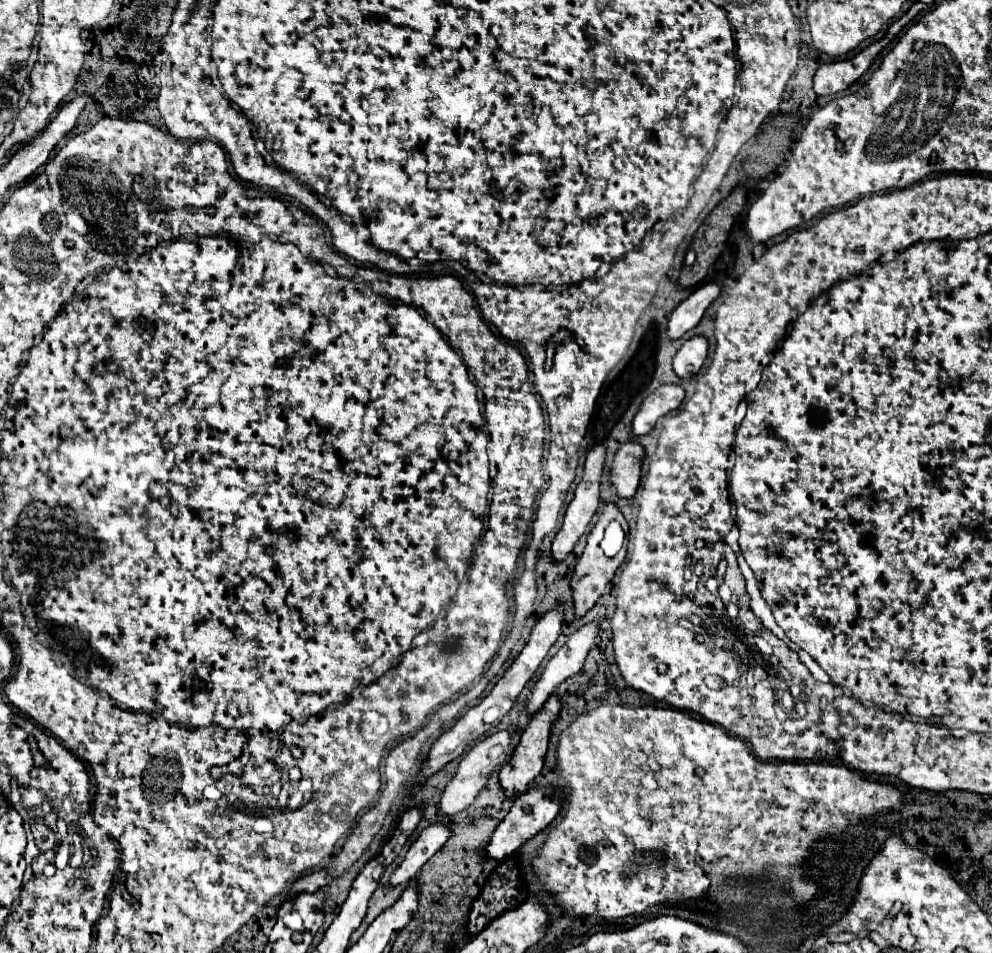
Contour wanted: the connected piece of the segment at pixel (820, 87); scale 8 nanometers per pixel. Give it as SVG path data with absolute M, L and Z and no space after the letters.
M874 43L860 51L852 59L836 61L836 63L826 63L818 67L814 75L814 93L816 95L836 95L850 85L854 85L872 65L872 61L882 53L882 49L888 43Z

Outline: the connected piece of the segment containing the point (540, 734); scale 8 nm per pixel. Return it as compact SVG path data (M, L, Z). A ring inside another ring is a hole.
M552 695L546 705L532 715L530 719L530 725L526 727L526 731L522 733L522 739L518 743L518 747L514 749L510 761L500 769L500 775L498 775L498 781L500 781L500 787L502 791L506 793L506 797L518 797L522 793L526 793L528 785L534 781L534 777L542 771L542 765L544 765L544 755L546 755L546 749L548 749L548 735L550 735L550 727L552 723L556 721L560 713L560 699L556 695Z

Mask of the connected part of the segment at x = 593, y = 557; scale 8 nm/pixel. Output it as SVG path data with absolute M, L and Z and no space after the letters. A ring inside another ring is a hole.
M612 503L604 505L604 511L602 511L602 515L600 515L598 523L594 525L594 529L590 531L590 535L588 535L588 543L586 543L586 549L584 549L584 553L582 553L582 557L580 557L578 565L576 565L574 573L572 573L572 579L570 579L572 599L574 599L574 619L582 619L582 617L586 615L586 611L590 611L590 609L594 607L596 599L598 599L600 595L604 595L604 593L606 593L608 583L612 581L612 577L614 577L616 569L618 569L618 567L622 565L622 561L624 561L624 555L626 555L626 553L618 553L616 557L606 557L606 555L604 555L604 551L602 551L602 549L600 549L600 545L598 545L598 543L602 541L602 537L604 537L604 529L606 529L606 525L608 525L610 521L618 521L620 525L626 525L626 521L624 521L622 513L620 513L620 511L618 511L618 507L616 507L616 505L612 505Z

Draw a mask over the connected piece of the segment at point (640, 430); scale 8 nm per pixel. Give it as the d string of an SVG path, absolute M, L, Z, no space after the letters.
M662 385L654 393L650 393L644 403L640 405L640 411L636 413L632 421L632 435L640 437L650 433L654 423L664 417L666 413L680 407L684 399L684 389L680 385Z

